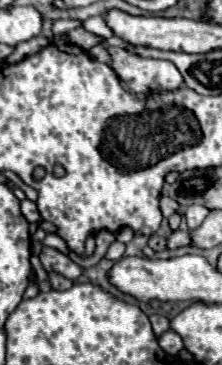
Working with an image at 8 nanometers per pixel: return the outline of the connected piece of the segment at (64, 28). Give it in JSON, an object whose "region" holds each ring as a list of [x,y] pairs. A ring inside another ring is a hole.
{"region":[[[59,19],[52,26],[53,34],[62,34],[77,27],[82,26],[81,22],[73,19]]]}

